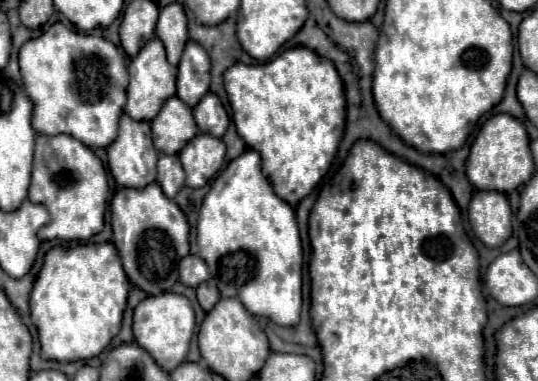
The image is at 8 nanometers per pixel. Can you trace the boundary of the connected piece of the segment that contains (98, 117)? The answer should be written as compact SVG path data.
M53 23L39 37L23 43L19 67L23 89L33 103L31 125L37 133L67 133L91 149L107 147L117 137L117 121L123 113L129 75L125 55L111 41Z

